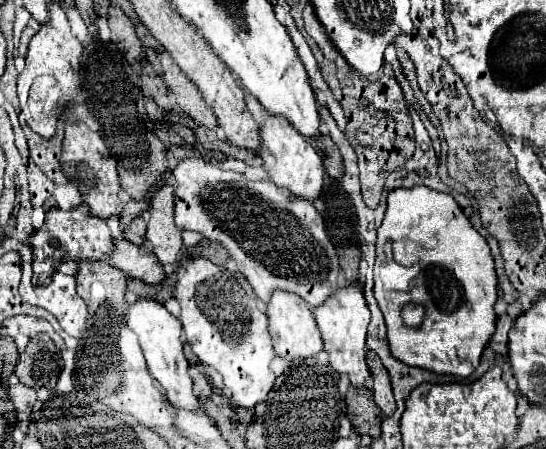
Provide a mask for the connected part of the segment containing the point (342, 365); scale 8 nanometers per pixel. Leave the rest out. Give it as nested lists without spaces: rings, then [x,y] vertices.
[[[359,283],[337,289],[329,297],[329,301],[325,301],[321,307],[317,307],[313,311],[313,315],[315,315],[317,327],[323,335],[323,345],[325,345],[325,351],[329,353],[331,367],[341,375],[347,375],[351,385],[363,387],[367,383],[367,379],[371,377],[369,367],[365,363],[365,337],[367,337],[367,325],[369,325],[371,313],[367,309]]]

